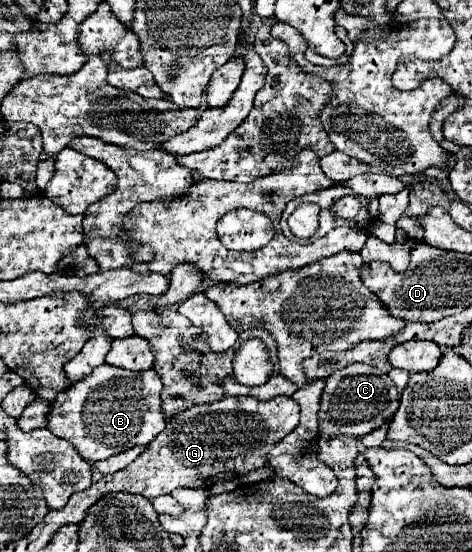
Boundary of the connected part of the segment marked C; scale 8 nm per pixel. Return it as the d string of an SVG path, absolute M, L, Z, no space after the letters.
M353 363L325 379L325 389L321 393L319 407L319 437L351 435L363 437L377 429L385 419L393 417L399 407L399 393L393 381L381 373L377 367L365 363Z

